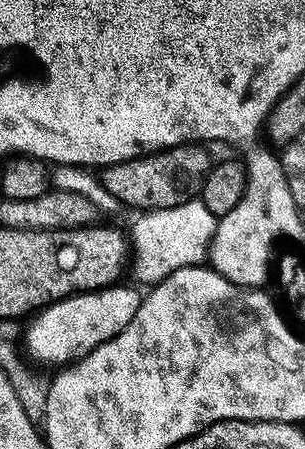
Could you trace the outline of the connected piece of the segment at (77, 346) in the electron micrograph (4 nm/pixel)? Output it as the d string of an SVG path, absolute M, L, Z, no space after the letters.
M122 285L88 294L75 294L72 298L54 302L46 309L37 311L36 316L29 319L30 327L24 330L27 352L46 366L62 368L115 338L134 319L143 300L141 293L137 294Z

